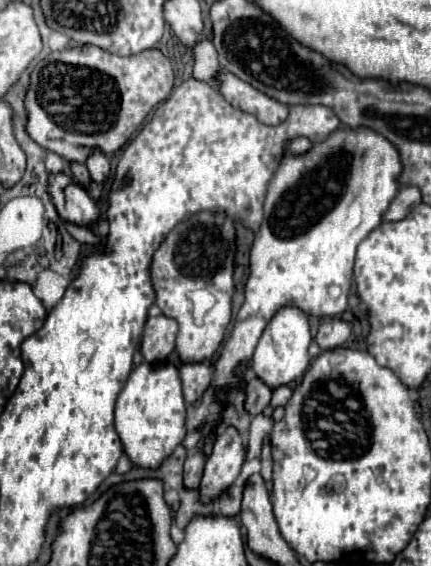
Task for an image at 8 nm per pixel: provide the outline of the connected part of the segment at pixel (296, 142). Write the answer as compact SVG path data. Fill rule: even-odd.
M295 137L287 143L285 147L285 155L303 155L311 149L311 141L307 137Z

